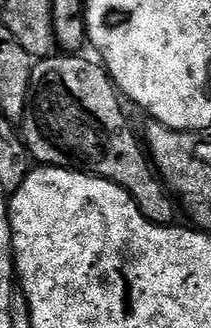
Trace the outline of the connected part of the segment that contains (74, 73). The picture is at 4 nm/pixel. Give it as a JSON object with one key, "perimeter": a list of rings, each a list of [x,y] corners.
{"perimeter":[[[53,54],[37,59],[32,70],[32,91],[30,109],[19,116],[17,125],[22,127],[24,144],[37,165],[49,168],[70,168],[78,172],[101,176],[113,180],[132,195],[132,201],[152,224],[172,226],[177,223],[176,204],[178,200],[169,185],[158,175],[151,159],[146,154],[142,140],[136,137],[136,120],[128,111],[137,109],[135,101],[122,95],[103,63],[87,60],[84,54]]]}

